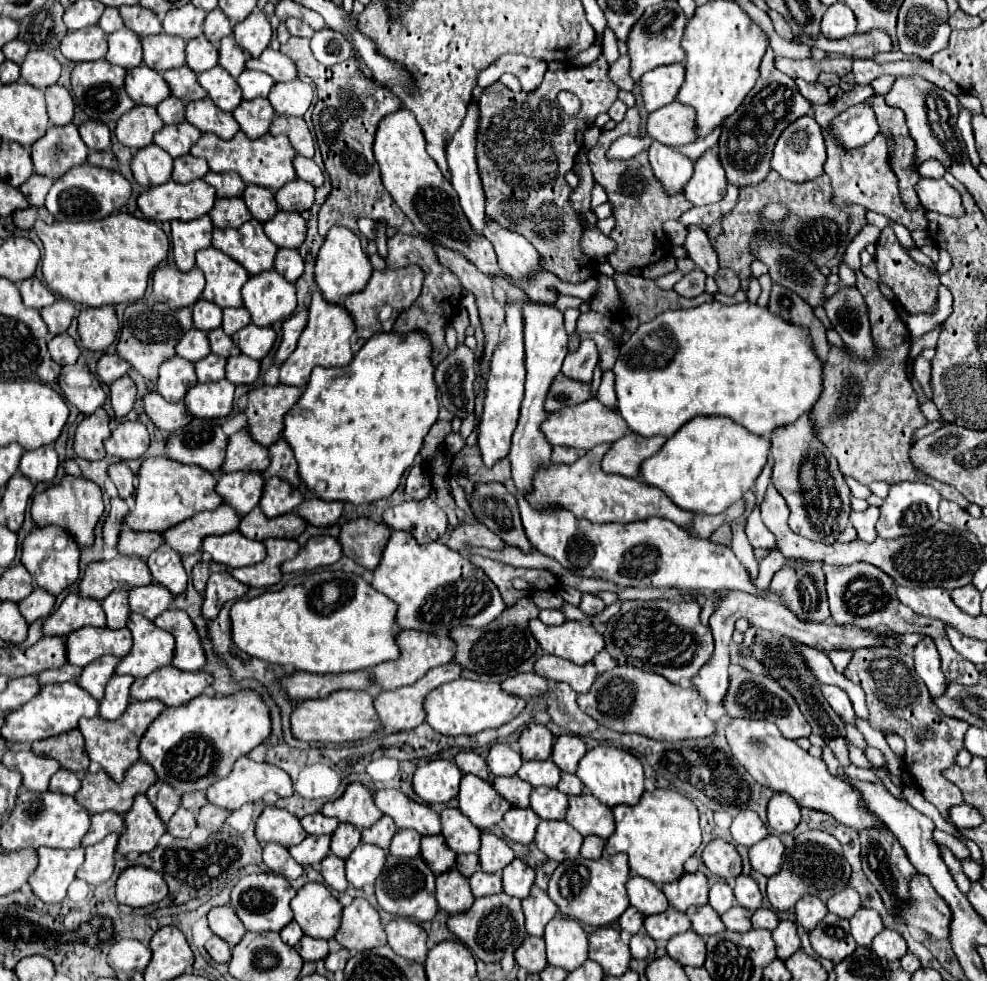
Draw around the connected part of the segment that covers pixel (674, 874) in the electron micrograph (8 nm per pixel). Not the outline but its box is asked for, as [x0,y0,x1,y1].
[606,789,702,883]

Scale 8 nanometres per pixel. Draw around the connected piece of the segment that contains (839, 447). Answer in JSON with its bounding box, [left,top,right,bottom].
[814,271,968,507]

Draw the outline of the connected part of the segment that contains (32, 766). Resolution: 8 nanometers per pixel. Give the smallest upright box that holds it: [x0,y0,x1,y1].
[2,749,60,793]

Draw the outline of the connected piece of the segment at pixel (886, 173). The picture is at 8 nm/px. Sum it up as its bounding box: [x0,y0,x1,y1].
[823,128,928,231]

